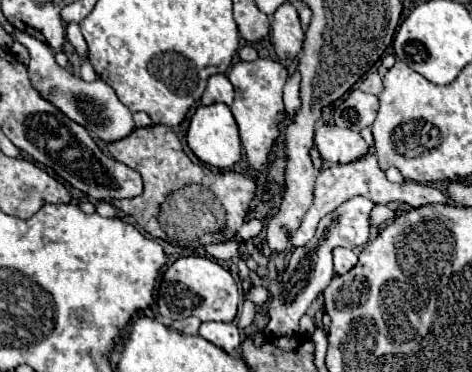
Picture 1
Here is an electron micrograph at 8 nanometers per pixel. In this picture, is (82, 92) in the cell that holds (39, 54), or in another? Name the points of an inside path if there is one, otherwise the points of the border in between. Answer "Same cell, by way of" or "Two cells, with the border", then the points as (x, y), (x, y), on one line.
Same cell, by way of (56, 77)

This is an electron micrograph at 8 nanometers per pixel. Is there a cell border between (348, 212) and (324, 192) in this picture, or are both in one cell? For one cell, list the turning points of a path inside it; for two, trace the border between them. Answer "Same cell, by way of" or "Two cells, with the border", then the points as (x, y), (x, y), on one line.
Two cells, with the border (315, 236), (319, 221), (325, 215), (331, 213), (331, 211), (335, 211), (337, 207), (349, 201), (349, 199), (363, 196), (371, 199), (376, 204)

